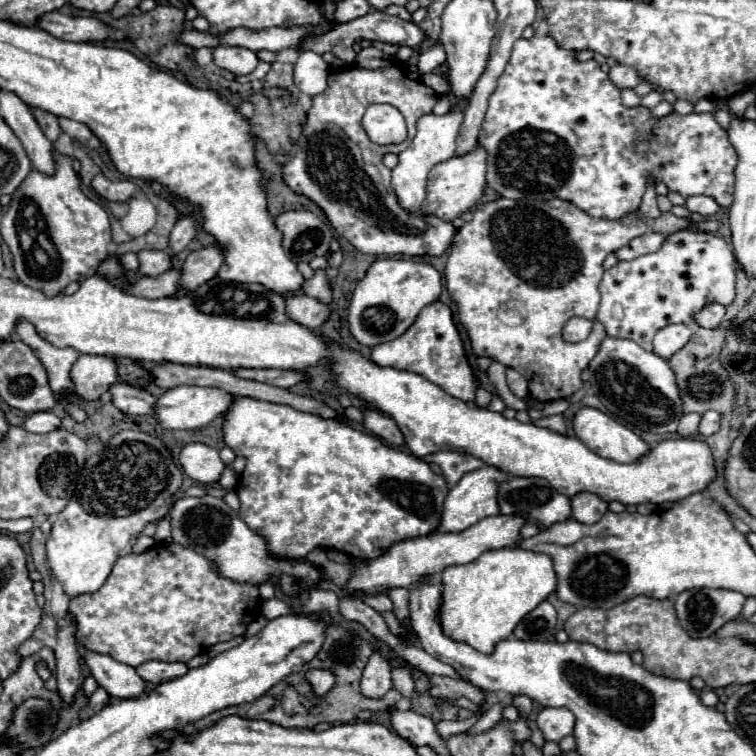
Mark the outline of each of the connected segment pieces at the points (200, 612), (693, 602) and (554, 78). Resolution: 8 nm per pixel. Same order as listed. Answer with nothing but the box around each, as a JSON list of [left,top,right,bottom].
[[69,544,259,666],[675,590,745,638],[479,36,737,220]]

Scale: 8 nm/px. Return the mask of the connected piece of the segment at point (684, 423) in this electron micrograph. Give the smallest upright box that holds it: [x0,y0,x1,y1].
[677,414,701,436]

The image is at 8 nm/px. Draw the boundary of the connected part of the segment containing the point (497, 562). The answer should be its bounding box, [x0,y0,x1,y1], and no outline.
[441,548,557,654]

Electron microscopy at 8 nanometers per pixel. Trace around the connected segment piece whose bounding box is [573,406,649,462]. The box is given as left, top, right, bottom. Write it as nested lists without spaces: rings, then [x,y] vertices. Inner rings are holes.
[[[579,408],[573,416],[573,430],[589,450],[615,462],[635,462],[649,450],[637,434],[595,408]]]

